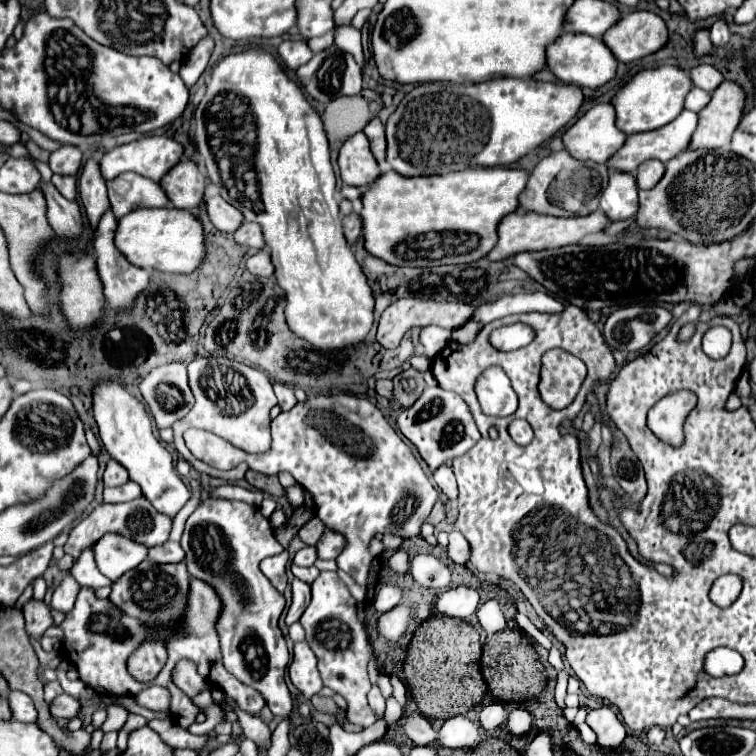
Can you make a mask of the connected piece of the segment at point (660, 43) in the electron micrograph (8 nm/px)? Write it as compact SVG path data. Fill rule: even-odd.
M633 11L623 15L621 21L605 33L605 45L623 63L651 55L665 47L667 41L669 35L665 21L651 11Z

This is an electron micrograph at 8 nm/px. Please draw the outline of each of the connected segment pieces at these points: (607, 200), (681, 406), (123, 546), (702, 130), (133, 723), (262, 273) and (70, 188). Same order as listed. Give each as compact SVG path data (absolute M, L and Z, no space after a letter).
M613 171L609 177L609 185L601 197L601 209L611 221L629 219L639 209L637 193L639 193L639 187L631 173Z
M689 389L673 391L665 395L655 407L651 407L647 425L649 429L667 445L681 447L685 441L683 435L683 423L689 415L689 411L695 407L697 397Z
M107 533L93 547L93 555L99 571L115 581L125 571L137 567L147 557L147 549L121 533Z
M723 81L711 103L699 113L699 125L689 149L725 149L745 115L745 91L735 81Z
M129 715L127 723L125 723L125 725L121 727L121 731L119 731L119 741L117 741L117 745L119 745L121 751L127 747L127 737L129 737L129 733L135 731L135 729L139 729L139 727L143 727L145 723L147 723L147 719L143 719L141 715Z
M261 249L261 251L257 251L255 255L251 255L251 257L247 259L247 269L249 269L253 275L257 275L257 277L271 277L273 271L275 271L275 267L273 267L273 263L271 263L269 251Z
M53 175L53 185L57 187L57 191L65 197L65 199L69 199L69 201L75 201L75 197L77 197L77 181L75 181L75 177L65 177L65 175Z

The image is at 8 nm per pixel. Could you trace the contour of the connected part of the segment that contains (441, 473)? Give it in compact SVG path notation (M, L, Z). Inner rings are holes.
M441 465L433 477L435 477L435 483L439 485L439 489L449 497L449 501L457 501L459 491L457 491L457 483L455 483L455 475L453 475L451 467Z

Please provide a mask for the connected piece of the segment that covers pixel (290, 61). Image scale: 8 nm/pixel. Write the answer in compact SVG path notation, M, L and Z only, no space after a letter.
M287 39L279 45L279 55L289 69L299 69L313 57L313 51L303 39Z

